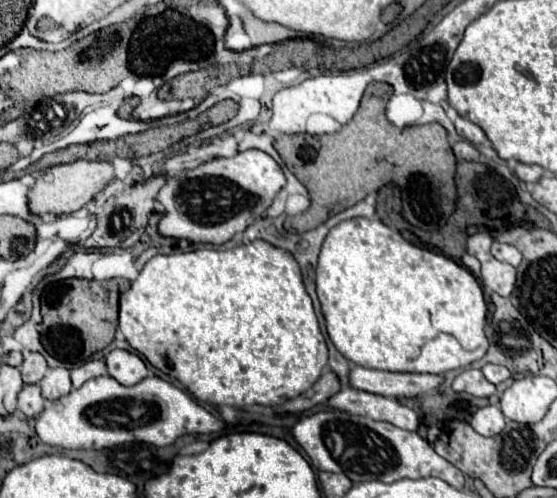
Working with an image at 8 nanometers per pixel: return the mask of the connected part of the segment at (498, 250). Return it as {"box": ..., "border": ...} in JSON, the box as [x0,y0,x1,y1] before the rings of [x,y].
{"box":[492,240,522,268],"border":[[[494,240],[494,244],[492,244],[492,256],[498,258],[500,262],[512,264],[514,268],[518,268],[520,262],[522,262],[522,254],[520,254],[520,250],[516,250],[516,246],[502,244],[502,242],[496,242],[496,240]]]}

